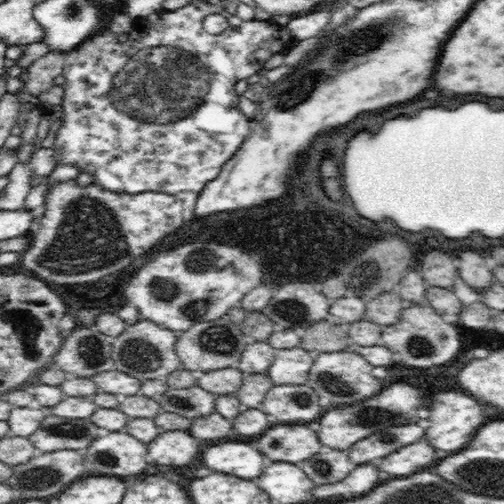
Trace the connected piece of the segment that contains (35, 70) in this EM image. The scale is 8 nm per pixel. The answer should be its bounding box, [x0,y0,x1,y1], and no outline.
[25,52,65,97]

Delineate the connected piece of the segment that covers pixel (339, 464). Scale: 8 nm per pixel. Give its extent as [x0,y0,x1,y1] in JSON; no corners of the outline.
[296,449,356,485]

